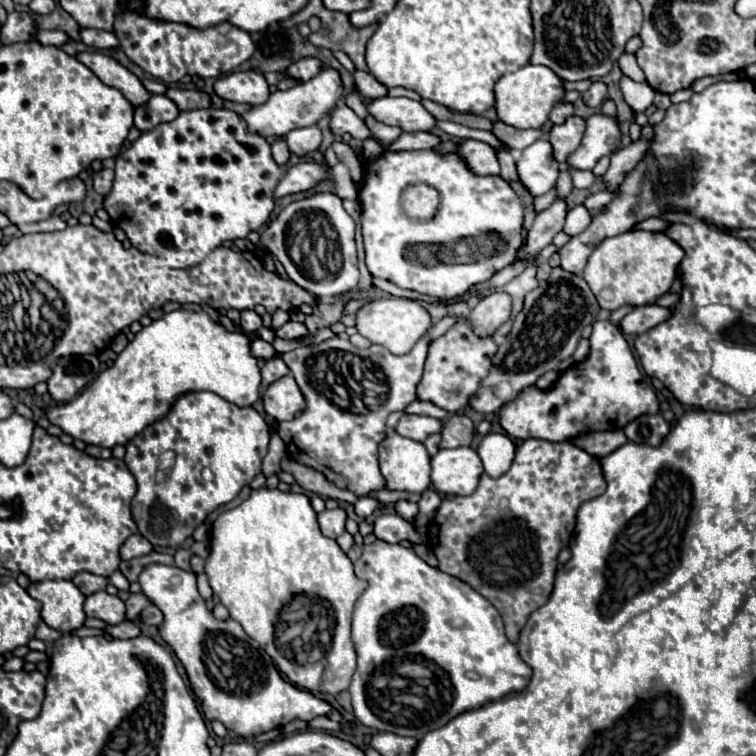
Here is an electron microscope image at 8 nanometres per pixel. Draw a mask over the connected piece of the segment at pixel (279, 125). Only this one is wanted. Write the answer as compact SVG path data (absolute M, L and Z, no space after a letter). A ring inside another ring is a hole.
M323 68L309 82L297 84L297 86L285 90L285 92L281 92L281 90L273 92L265 104L251 108L249 112L243 114L243 118L247 120L249 130L259 132L265 138L273 136L273 134L285 136L287 132L291 132L295 128L317 126L341 102L341 98L343 98L343 86L341 86L339 74L335 70L331 70L331 68Z

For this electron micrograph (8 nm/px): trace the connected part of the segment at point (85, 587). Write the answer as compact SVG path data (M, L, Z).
M77 572L71 580L85 596L97 592L97 590L105 590L107 586L107 578L103 576L97 576L97 574L91 574L91 572Z

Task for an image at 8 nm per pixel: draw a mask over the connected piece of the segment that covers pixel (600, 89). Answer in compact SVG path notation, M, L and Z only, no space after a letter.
M593 82L591 88L587 92L583 92L583 102L587 106L595 108L595 106L601 106L603 104L605 96L607 96L607 86L603 82Z

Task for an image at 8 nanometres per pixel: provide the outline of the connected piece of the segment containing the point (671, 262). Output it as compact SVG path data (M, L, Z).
M625 232L605 238L605 242L591 252L585 266L585 282L605 310L613 312L625 304L643 306L671 288L681 258L683 250L675 242L669 242L661 232Z

